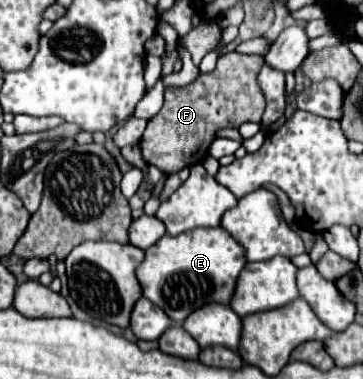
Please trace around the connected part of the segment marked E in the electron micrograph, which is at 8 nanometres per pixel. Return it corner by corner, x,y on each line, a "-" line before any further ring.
221,226
193,228
179,236
165,234
157,244
149,246
135,274
143,288
143,296
157,304
175,324
181,324
193,310
205,304
229,304
245,262
243,248

